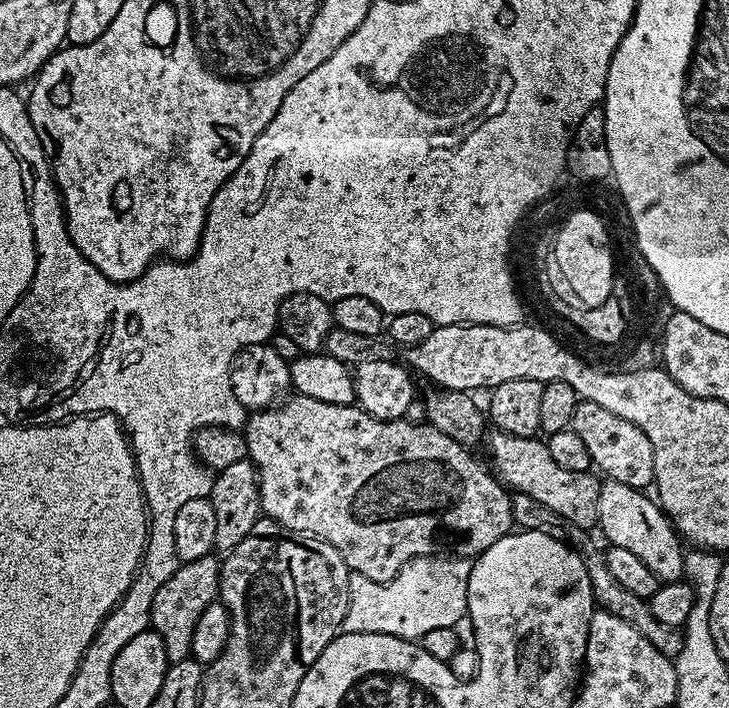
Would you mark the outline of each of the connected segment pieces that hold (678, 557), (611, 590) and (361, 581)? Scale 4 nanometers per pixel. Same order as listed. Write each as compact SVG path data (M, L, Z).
M605 479L600 486L598 528L604 531L611 547L630 550L630 554L642 558L642 562L650 566L661 582L680 582L685 579L683 560L686 548L682 537L672 527L664 509L647 491L631 488L617 480Z
M519 494L512 496L512 519L521 529L529 532L548 532L554 539L562 540L565 544L575 548L576 553L583 558L584 565L588 571L588 577L592 583L593 601L603 611L614 614L614 618L622 618L622 622L627 622L630 626L634 626L634 630L638 630L638 634L642 634L642 638L646 638L646 642L650 642L650 646L654 646L654 650L658 650L658 654L662 654L670 661L675 659L676 655L683 648L683 631L658 622L658 618L654 618L652 613L651 603L645 597L638 594L630 594L630 590L618 586L614 574L610 574L610 566L602 548L600 552L599 546L588 537L590 535L589 529L577 528L562 519L558 514L554 514L554 510L542 506L542 502Z
M440 555L414 557L398 570L389 584L379 584L365 576L349 575L348 613L343 631L377 632L416 642L429 630L456 628L468 611L468 579L473 561L451 560Z

